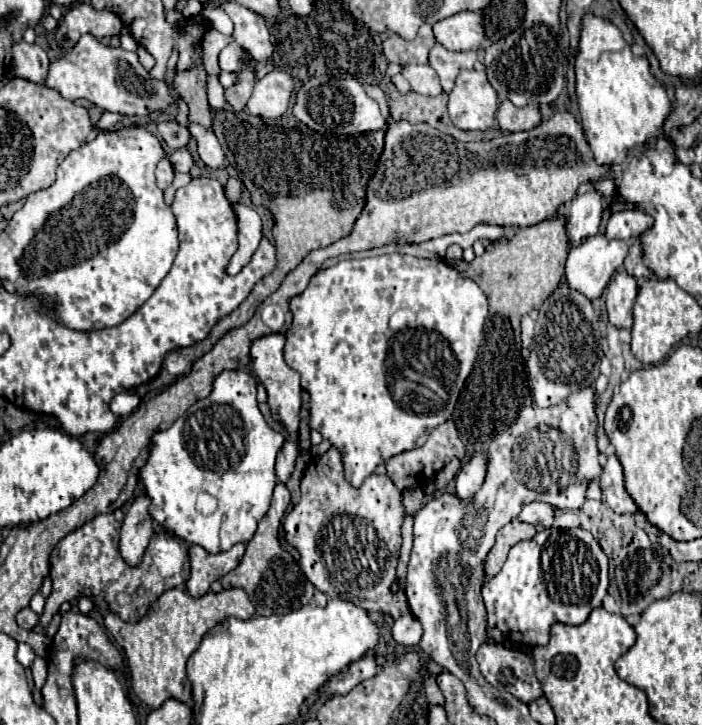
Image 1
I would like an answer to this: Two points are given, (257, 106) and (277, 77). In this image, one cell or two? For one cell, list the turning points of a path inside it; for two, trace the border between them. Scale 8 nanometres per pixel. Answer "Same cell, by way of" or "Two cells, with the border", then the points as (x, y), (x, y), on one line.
Same cell, by way of (263, 88)

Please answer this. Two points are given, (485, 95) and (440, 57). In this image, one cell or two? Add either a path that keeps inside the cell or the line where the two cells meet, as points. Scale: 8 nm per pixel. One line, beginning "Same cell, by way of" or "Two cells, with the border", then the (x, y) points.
Two cells, with the border (448, 93), (451, 92), (451, 90), (455, 87), (457, 76), (460, 74), (461, 70), (474, 69), (476, 67)

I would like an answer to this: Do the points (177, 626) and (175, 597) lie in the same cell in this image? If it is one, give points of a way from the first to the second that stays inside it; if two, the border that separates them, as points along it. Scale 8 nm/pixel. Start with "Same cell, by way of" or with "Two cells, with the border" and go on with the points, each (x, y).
Same cell, by way of (176, 610)

